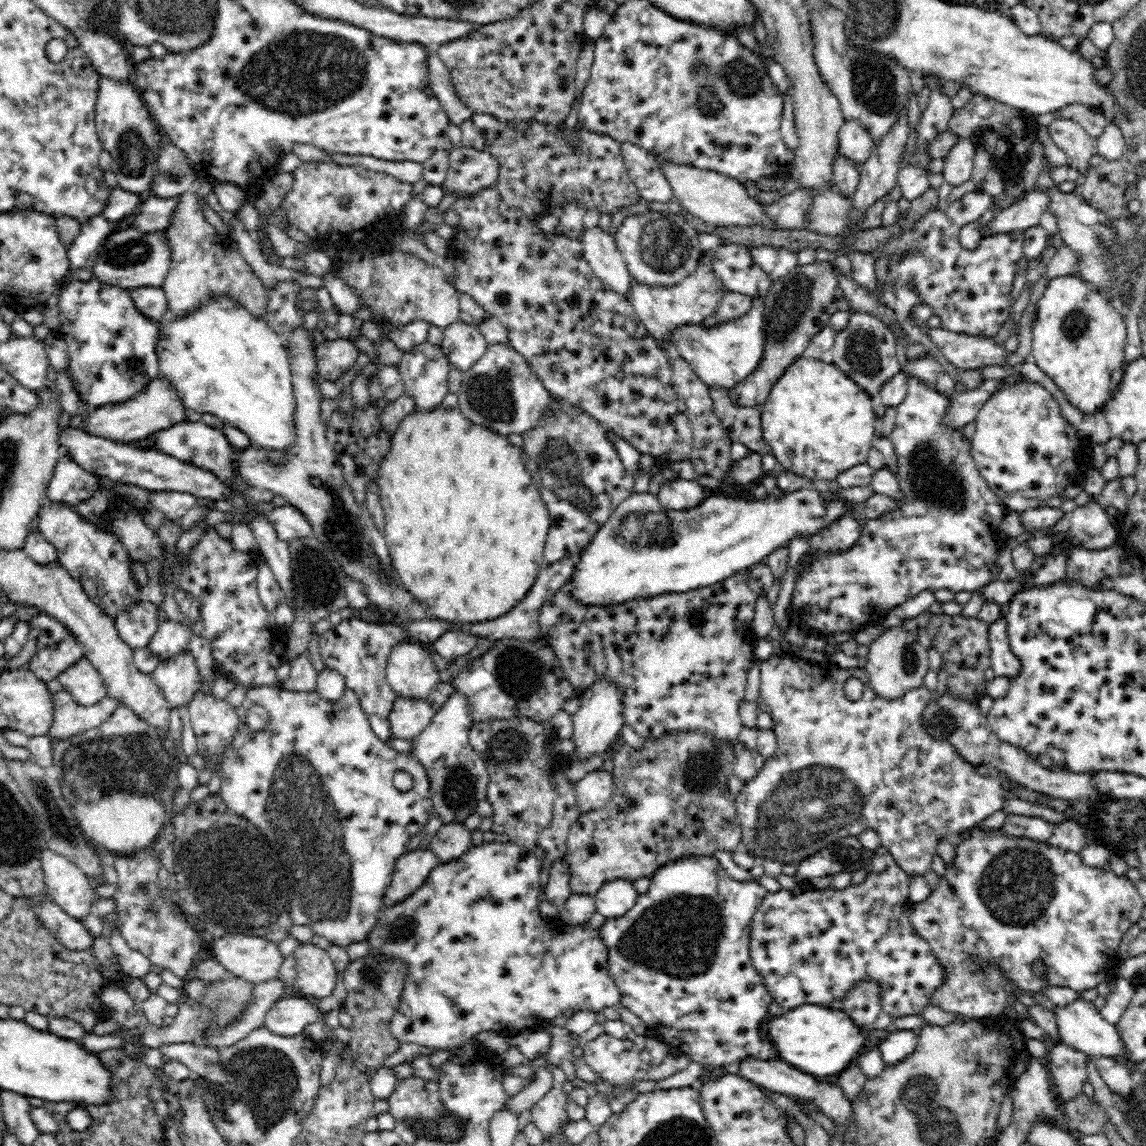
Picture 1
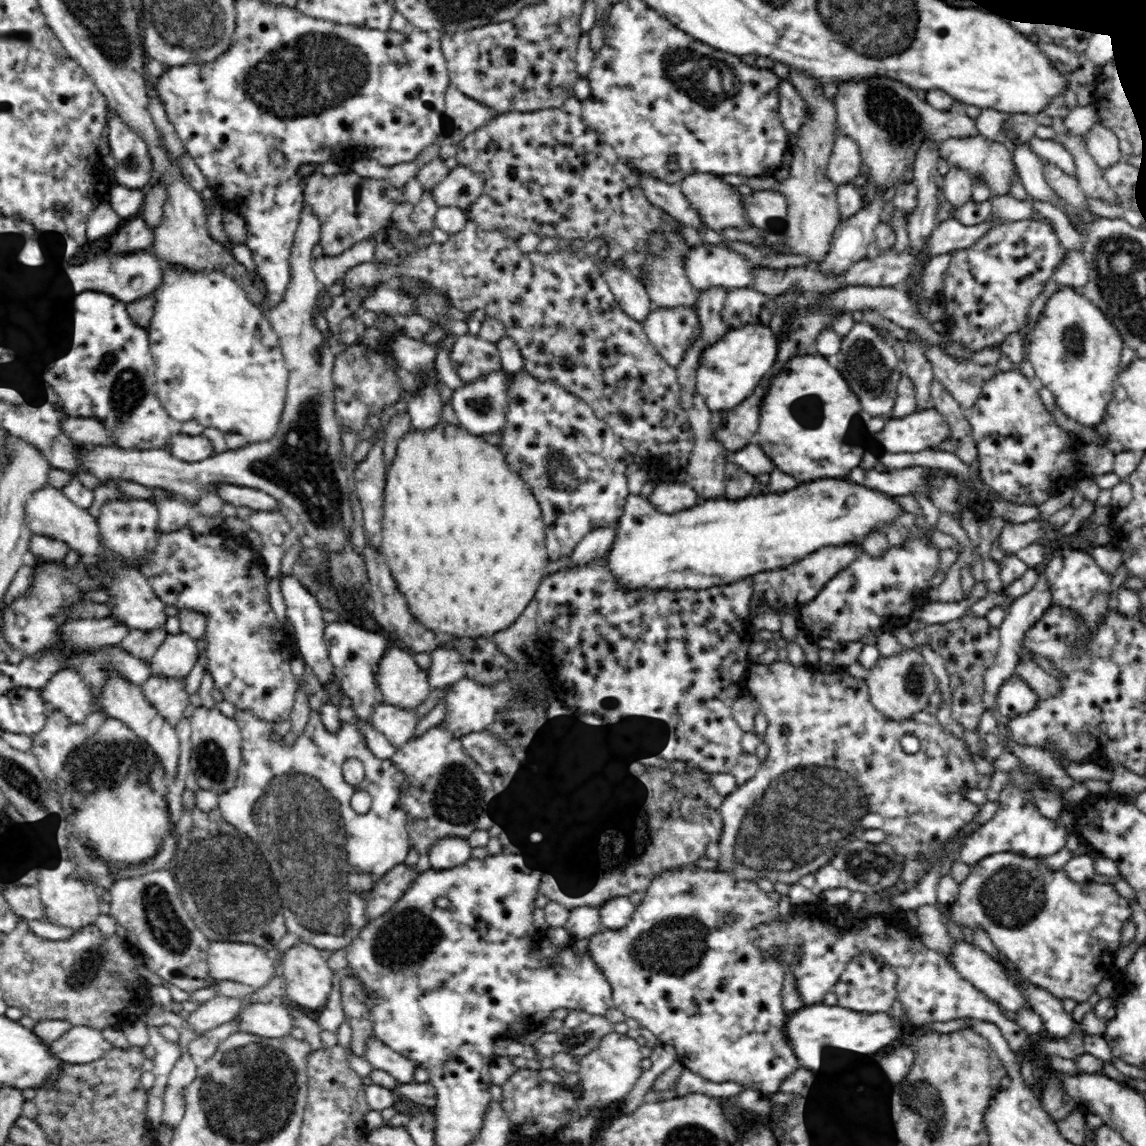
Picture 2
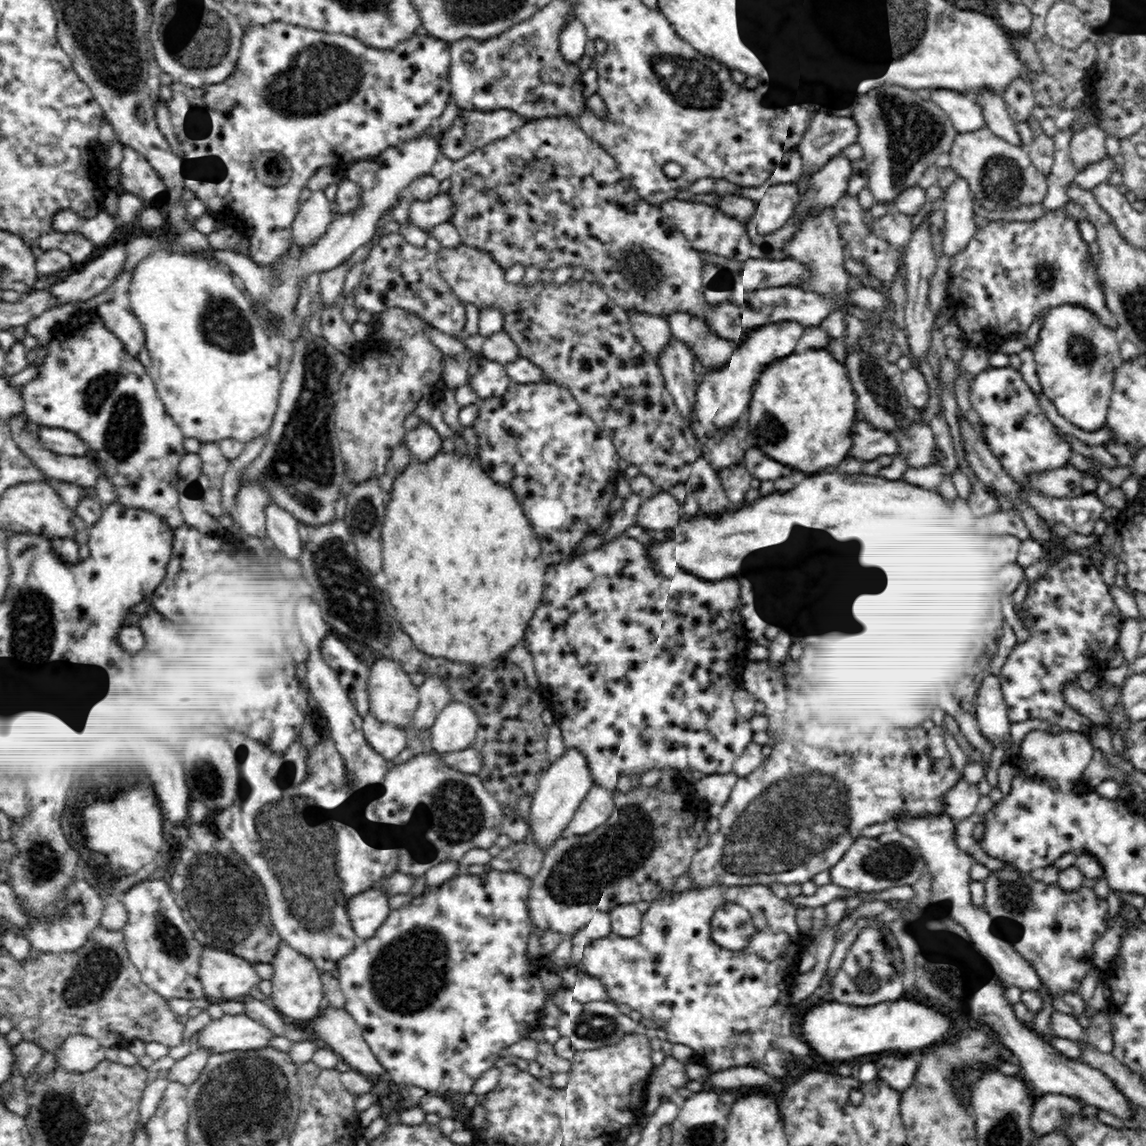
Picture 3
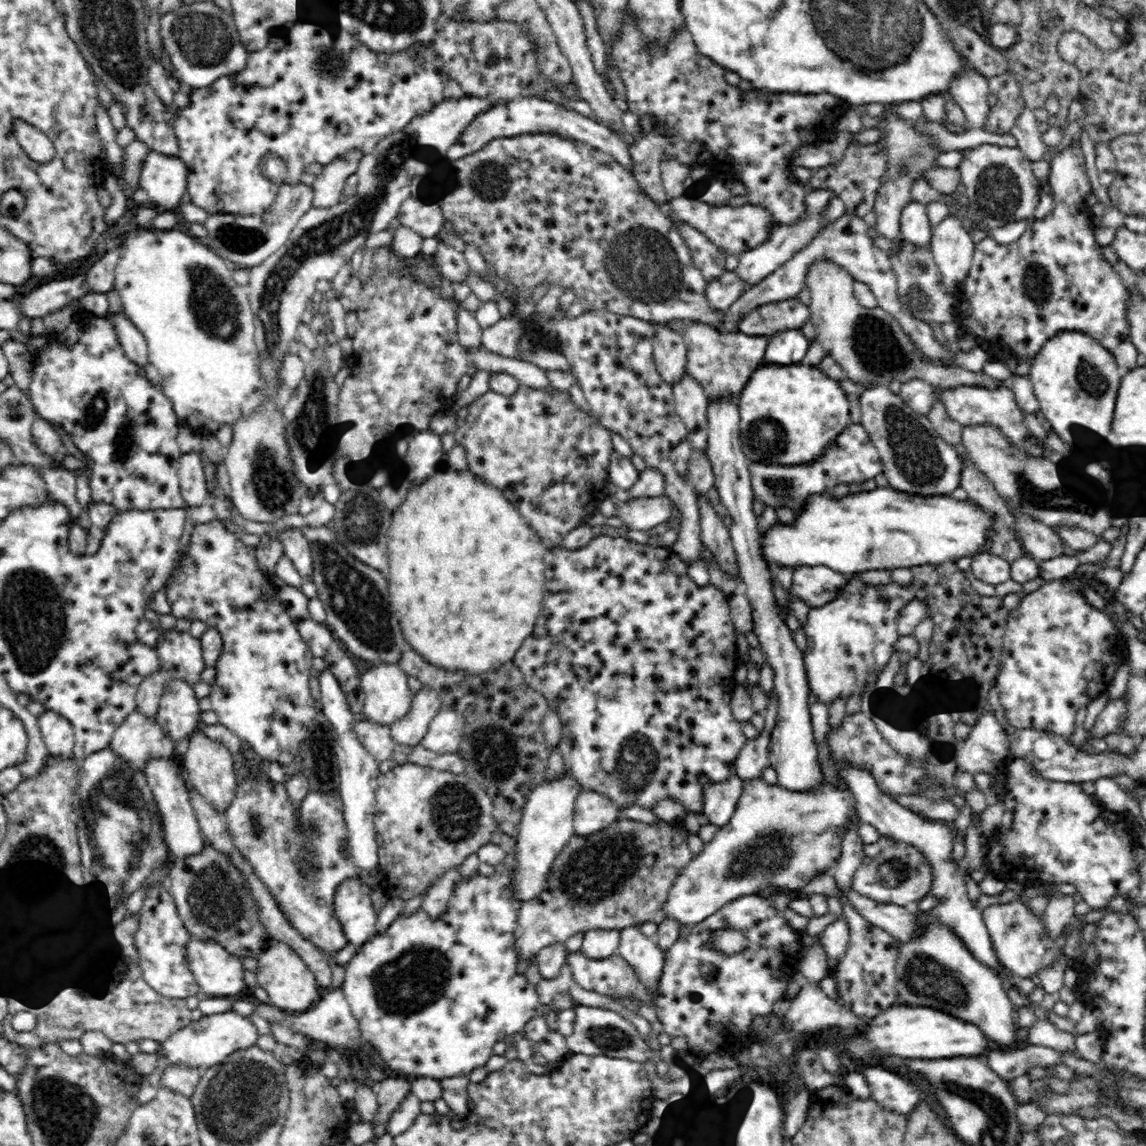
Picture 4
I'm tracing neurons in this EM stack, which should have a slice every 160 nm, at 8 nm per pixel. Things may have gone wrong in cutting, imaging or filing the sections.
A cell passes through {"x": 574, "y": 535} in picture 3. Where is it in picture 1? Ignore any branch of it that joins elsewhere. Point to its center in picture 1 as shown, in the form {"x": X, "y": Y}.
{"x": 570, "y": 457}

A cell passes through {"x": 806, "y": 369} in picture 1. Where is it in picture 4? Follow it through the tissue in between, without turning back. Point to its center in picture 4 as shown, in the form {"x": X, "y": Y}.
{"x": 788, "y": 415}

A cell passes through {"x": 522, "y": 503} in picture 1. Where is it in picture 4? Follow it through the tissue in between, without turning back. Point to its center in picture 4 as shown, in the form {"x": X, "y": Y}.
{"x": 467, "y": 575}

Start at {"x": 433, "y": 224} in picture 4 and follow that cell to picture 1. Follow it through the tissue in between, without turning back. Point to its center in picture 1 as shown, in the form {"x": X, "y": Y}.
{"x": 472, "y": 171}

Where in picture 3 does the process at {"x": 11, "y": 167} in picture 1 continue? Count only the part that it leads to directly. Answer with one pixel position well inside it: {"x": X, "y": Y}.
{"x": 6, "y": 137}

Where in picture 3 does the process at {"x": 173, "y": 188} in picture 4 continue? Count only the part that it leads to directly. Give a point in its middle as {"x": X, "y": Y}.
{"x": 138, "y": 177}

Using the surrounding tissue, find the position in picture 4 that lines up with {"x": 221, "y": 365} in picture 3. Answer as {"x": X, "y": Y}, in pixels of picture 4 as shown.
{"x": 223, "y": 358}

